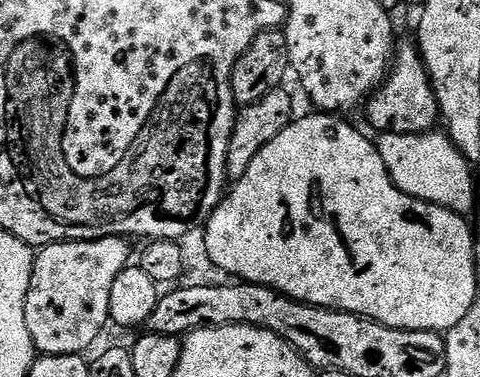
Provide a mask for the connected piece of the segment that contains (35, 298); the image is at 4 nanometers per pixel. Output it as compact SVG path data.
M122 235L117 237L101 237L100 239L68 239L66 243L51 243L48 247L38 248L33 273L29 277L29 293L25 293L25 325L29 329L29 337L33 341L39 355L83 355L99 339L103 326L108 326L111 314L109 313L109 292L113 289L113 281L132 262L132 244Z

